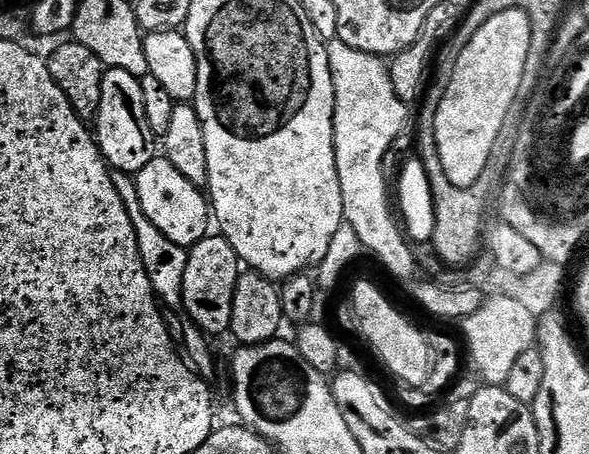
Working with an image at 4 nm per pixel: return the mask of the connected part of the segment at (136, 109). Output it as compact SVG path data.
M108 68L102 77L102 99L95 116L95 138L106 164L114 172L122 171L129 177L136 177L143 165L150 163L158 154L159 143L147 125L143 110L143 89L141 80L131 77L124 69Z

